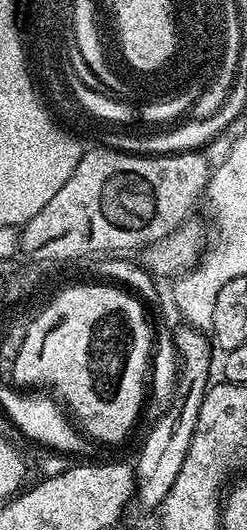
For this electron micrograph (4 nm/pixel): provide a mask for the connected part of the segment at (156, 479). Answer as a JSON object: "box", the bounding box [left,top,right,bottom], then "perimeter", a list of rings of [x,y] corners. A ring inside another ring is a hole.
{"box":[134,325,213,512],"perimeter":[[[180,325],[170,332],[178,355],[178,379],[174,395],[167,411],[153,423],[152,431],[143,439],[139,460],[134,460],[134,498],[145,510],[154,512],[165,501],[165,493],[173,489],[177,473],[181,473],[181,461],[189,453],[189,441],[193,441],[193,429],[197,429],[197,413],[201,413],[201,401],[205,397],[211,375],[211,351],[213,344],[204,332],[195,327]]]}

